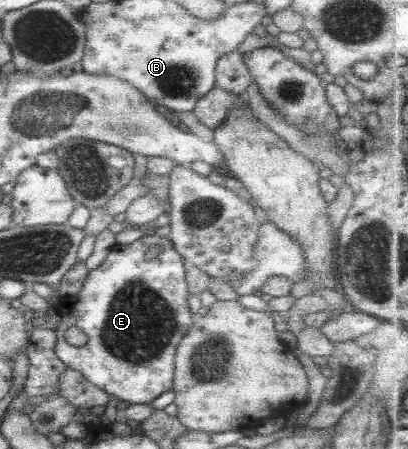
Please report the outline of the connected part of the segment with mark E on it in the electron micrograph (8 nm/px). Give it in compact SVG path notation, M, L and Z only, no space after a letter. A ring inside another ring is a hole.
M152 235L116 246L96 269L88 270L78 293L60 298L55 304L60 316L60 323L54 329L56 357L66 368L79 371L109 396L114 395L116 399L132 405L150 404L160 393L171 389L174 350L192 323L193 314L188 311L186 303L185 268L180 255L172 250L170 244L168 238ZM152 246L159 246L161 252L154 259L145 260L144 255ZM71 326L84 333L84 345L75 347L63 339L64 332Z

